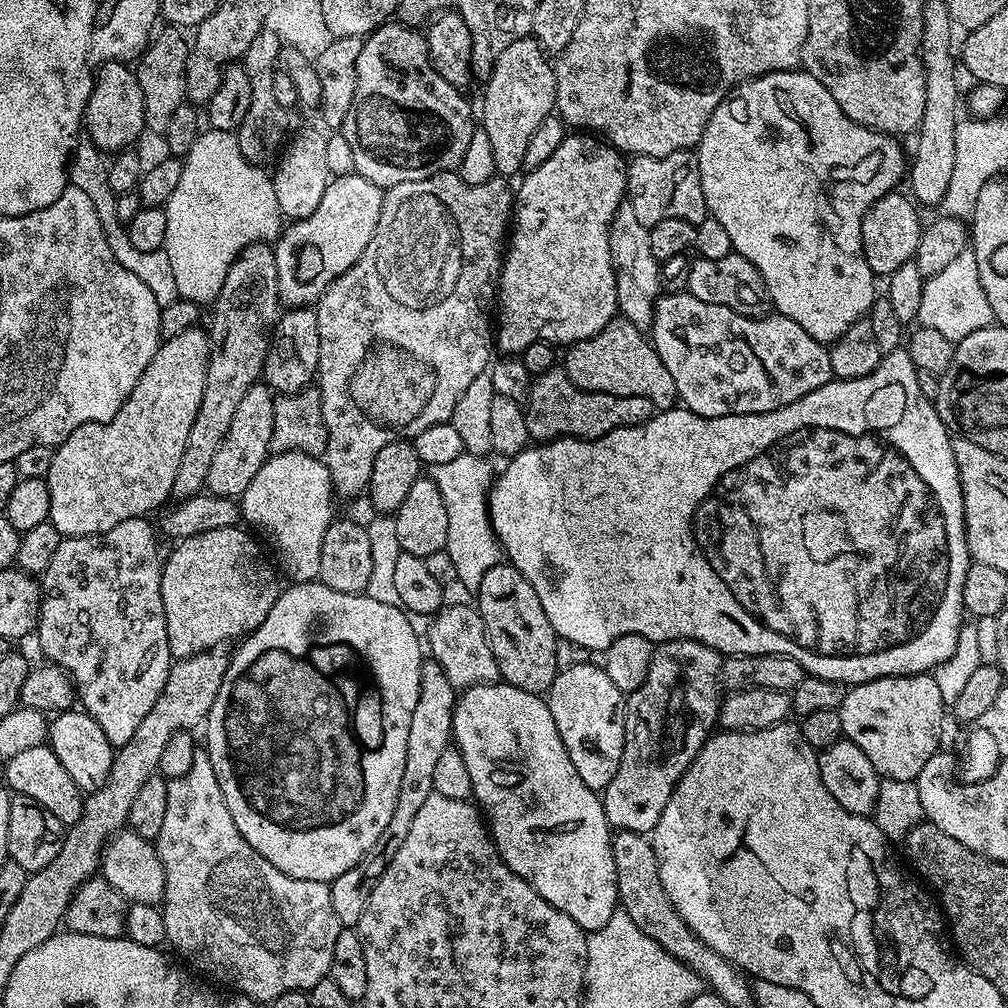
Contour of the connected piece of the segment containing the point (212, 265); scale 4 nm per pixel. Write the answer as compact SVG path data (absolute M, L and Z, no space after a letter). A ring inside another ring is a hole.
M217 128L207 131L197 135L194 146L190 146L182 158L182 178L167 204L163 205L166 214L163 250L174 272L177 294L179 299L193 300L201 306L215 301L222 290L222 282L226 282L230 266L240 257L242 250L246 250L246 246L271 241L282 231L278 194L274 194L271 175L261 165L251 164L242 158L242 150L233 133Z

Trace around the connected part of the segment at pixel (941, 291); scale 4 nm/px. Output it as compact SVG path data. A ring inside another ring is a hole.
M971 247L962 250L962 254L958 254L954 262L949 262L942 270L938 270L938 274L925 279L922 306L918 306L916 320L919 327L938 330L938 334L954 342L966 338L966 334L974 334L974 330L982 330L993 323L990 302L978 278L978 258L972 253Z

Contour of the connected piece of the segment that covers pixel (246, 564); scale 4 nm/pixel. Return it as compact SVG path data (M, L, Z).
M240 526L206 530L179 541L163 561L162 606L166 610L170 654L176 660L227 645L227 640L239 641L270 614L282 584L276 581L271 566L260 557L259 546L247 534Z

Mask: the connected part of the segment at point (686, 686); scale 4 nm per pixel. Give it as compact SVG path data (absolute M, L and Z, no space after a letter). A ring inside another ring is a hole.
M665 640L653 647L645 681L626 700L626 738L618 774L602 793L609 828L648 834L662 818L677 782L717 727L721 667L721 653L697 640Z

